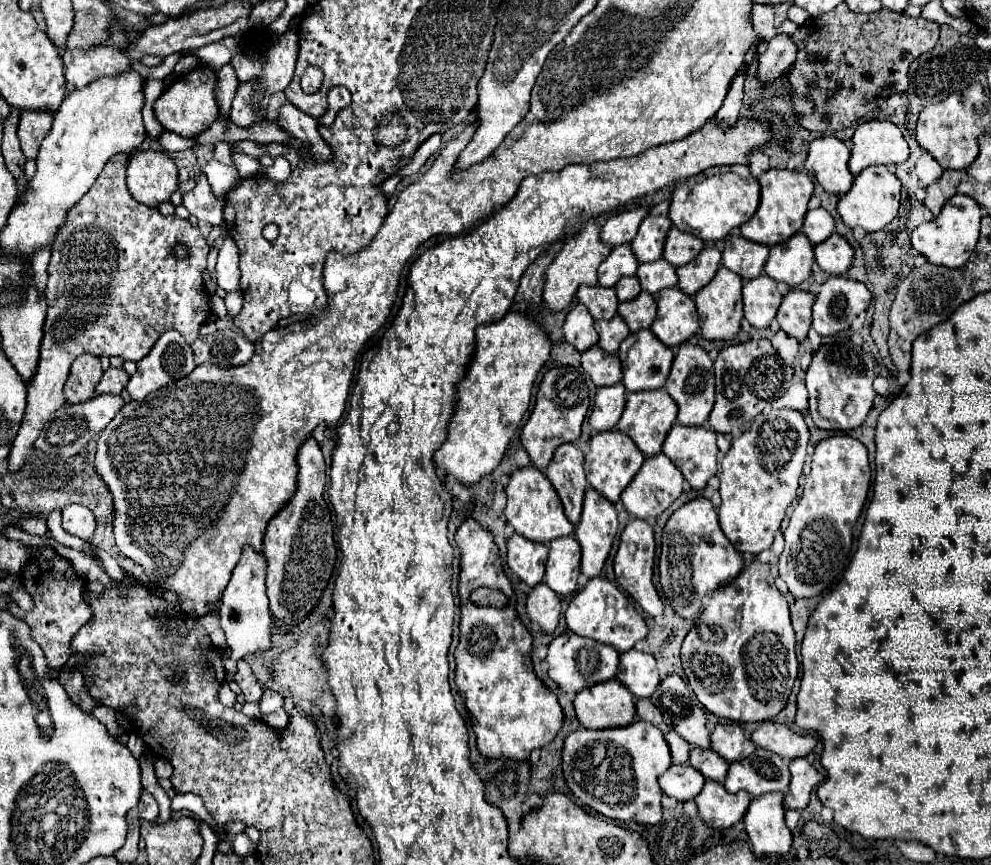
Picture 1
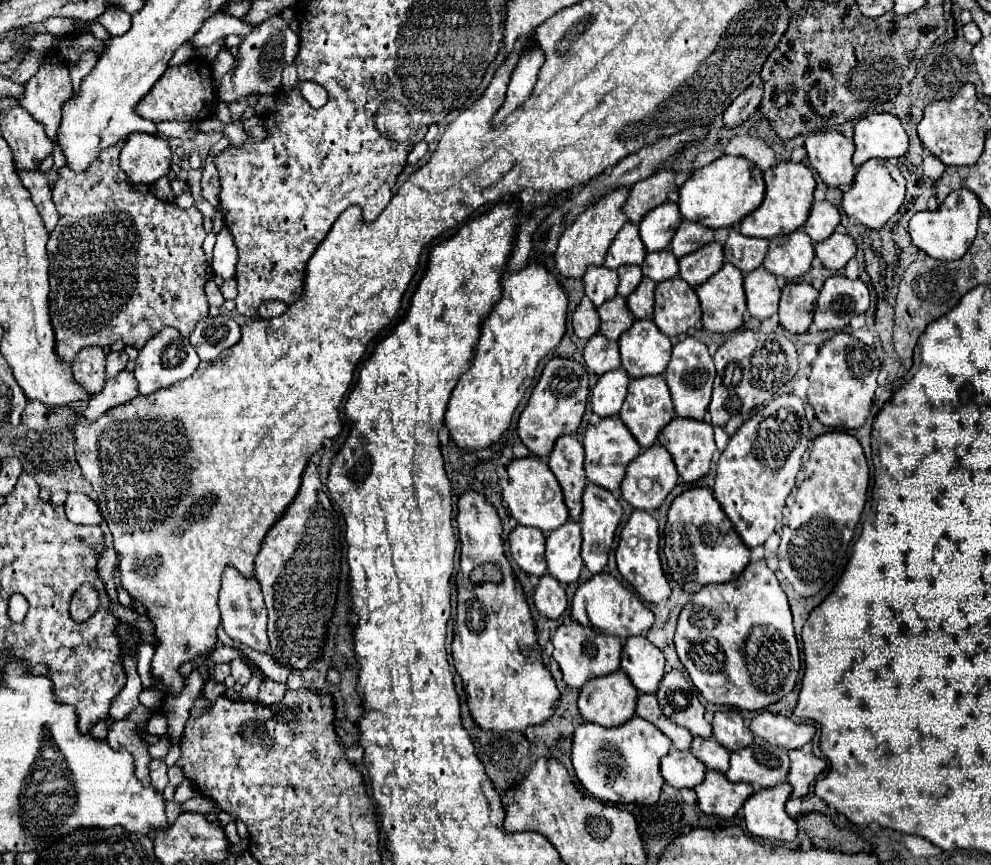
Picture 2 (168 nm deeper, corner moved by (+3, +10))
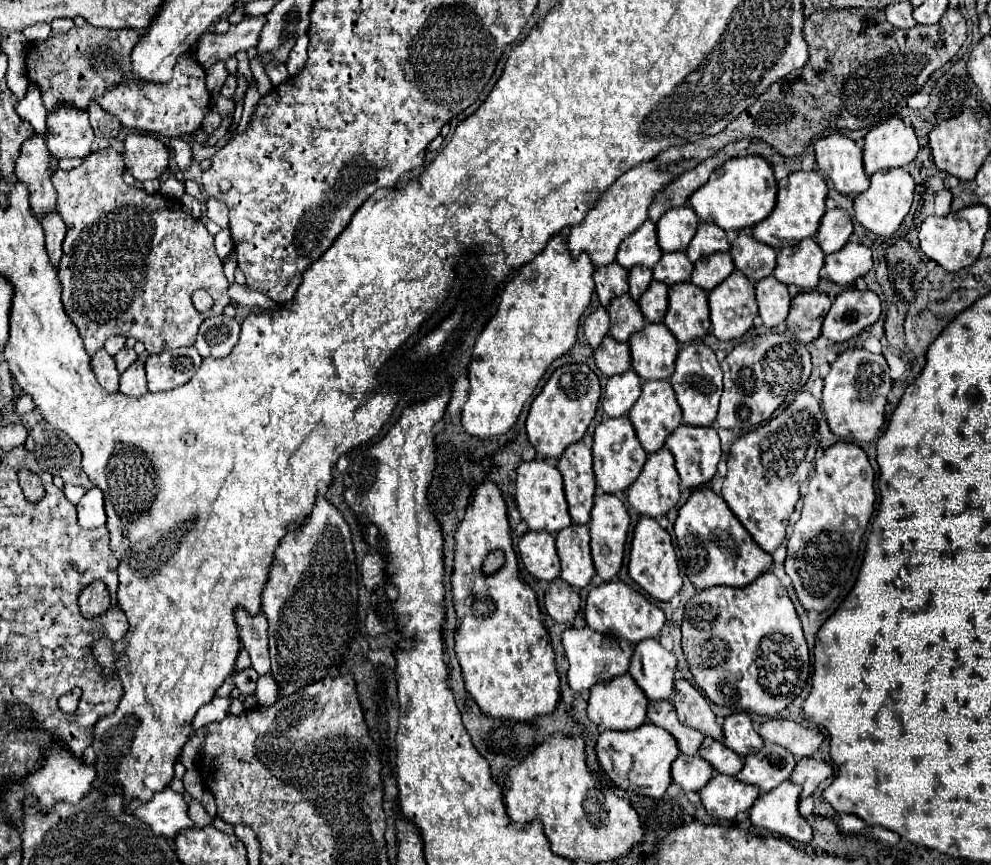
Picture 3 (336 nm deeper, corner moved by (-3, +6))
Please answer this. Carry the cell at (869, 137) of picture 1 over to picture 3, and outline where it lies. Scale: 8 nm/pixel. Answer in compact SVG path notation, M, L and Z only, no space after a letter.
M889 119L865 135L865 171L873 175L881 169L905 167L915 159L917 151L919 143L913 127L905 125L901 119Z

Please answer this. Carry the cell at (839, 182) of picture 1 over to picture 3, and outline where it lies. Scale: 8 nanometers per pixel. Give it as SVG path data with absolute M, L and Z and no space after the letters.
M839 133L823 137L815 143L815 157L817 157L817 165L819 165L821 173L833 181L833 185L839 193L857 195L861 191L869 189L869 177L863 169L863 149L859 149L853 139L839 135Z

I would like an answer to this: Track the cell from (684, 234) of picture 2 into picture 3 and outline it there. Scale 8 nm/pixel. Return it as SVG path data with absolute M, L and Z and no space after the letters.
M701 223L697 229L697 235L693 237L691 245L687 247L689 259L695 263L699 257L707 257L707 255L717 253L717 251L729 251L727 233L717 225Z

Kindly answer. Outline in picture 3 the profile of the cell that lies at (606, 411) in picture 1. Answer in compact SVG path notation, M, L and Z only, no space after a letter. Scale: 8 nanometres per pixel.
M633 369L623 375L615 375L607 381L603 393L603 409L609 417L623 417L641 395L641 379Z

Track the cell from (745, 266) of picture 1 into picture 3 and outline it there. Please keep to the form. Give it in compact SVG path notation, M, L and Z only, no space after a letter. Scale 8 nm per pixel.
M739 231L739 237L731 243L729 253L735 267L755 283L769 277L775 269L775 249L755 241L749 231Z

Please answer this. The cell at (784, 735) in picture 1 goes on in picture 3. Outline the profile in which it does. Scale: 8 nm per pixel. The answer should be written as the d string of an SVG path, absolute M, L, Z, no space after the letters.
M773 717L765 721L759 727L759 735L767 743L775 743L789 749L797 759L811 757L825 739L821 731L801 727L799 723L783 719L783 717Z

